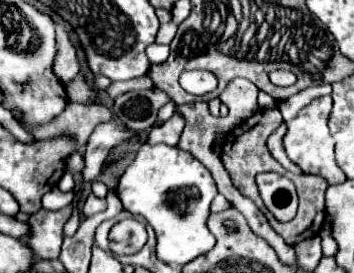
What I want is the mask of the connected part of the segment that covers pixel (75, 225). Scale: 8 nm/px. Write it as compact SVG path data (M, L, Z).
M74 206L72 215L63 228L64 237L73 236L77 231L77 229L79 228L80 224L81 224L81 220L79 217L78 208L77 206Z

